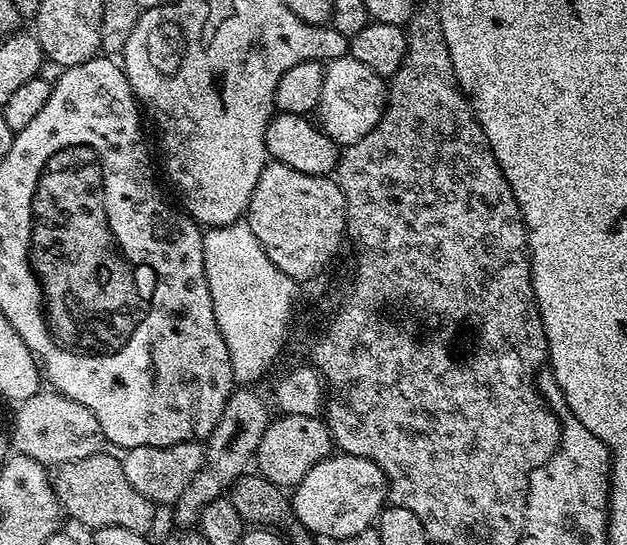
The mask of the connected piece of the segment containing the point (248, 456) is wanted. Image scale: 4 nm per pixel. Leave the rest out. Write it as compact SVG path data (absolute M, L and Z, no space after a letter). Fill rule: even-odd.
M250 386L235 387L230 393L212 434L206 437L204 441L206 460L202 464L202 469L195 474L192 482L188 482L184 494L180 494L180 498L172 505L174 520L179 524L179 529L193 529L197 525L204 506L208 506L208 502L216 502L216 498L226 496L236 480L246 474L251 467L258 453L260 438L264 438L264 430L272 419L268 404L268 409L266 409L261 394L253 392L254 390Z

